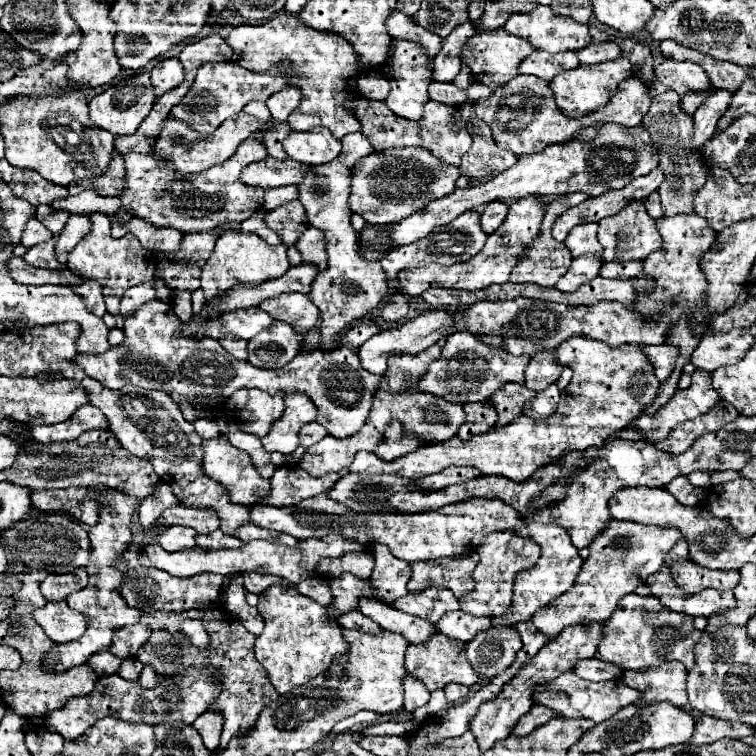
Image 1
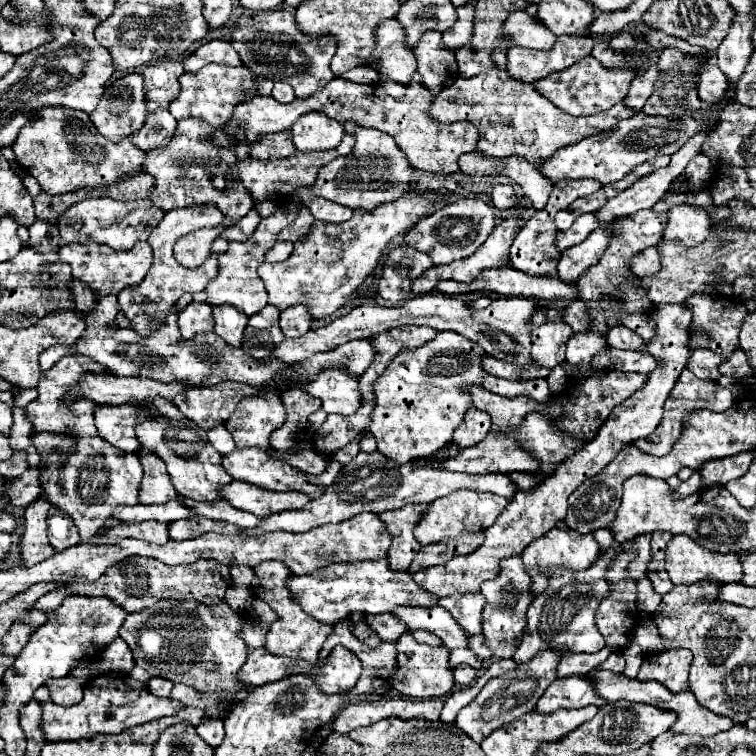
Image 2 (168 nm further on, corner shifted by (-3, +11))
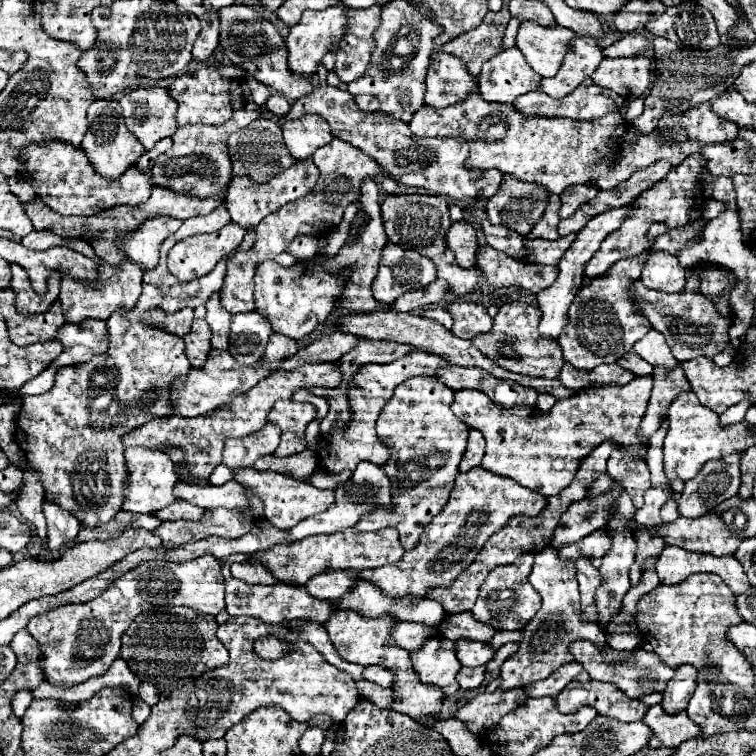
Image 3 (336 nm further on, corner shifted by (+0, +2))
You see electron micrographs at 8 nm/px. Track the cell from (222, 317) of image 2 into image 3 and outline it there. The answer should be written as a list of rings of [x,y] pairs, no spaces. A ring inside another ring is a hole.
[[[212,294],[212,298],[206,302],[206,322],[210,324],[212,330],[212,348],[218,350],[228,350],[228,340],[230,340],[230,314],[222,308],[218,294]]]

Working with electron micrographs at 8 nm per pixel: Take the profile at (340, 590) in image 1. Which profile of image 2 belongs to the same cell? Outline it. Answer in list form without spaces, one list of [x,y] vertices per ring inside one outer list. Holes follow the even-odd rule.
[[[385,557],[373,561],[357,561],[349,565],[329,565],[305,577],[291,575],[287,581],[287,589],[305,613],[325,625],[335,625],[355,611],[377,615],[391,613],[395,607],[431,607],[437,603],[437,597],[421,589],[413,581],[411,573],[393,571]]]

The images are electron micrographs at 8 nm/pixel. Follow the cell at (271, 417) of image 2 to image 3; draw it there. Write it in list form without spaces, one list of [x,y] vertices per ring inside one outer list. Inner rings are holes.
[[[268,422],[258,434],[248,434],[246,438],[230,438],[224,446],[224,464],[230,470],[254,466],[260,456],[274,454],[280,442],[280,430],[274,422]]]

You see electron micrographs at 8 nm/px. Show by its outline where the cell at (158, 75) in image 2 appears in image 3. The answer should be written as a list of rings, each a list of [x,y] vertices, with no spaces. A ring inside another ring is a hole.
[[[136,88],[120,98],[128,130],[150,150],[160,138],[172,136],[176,124],[176,102],[168,88]]]

